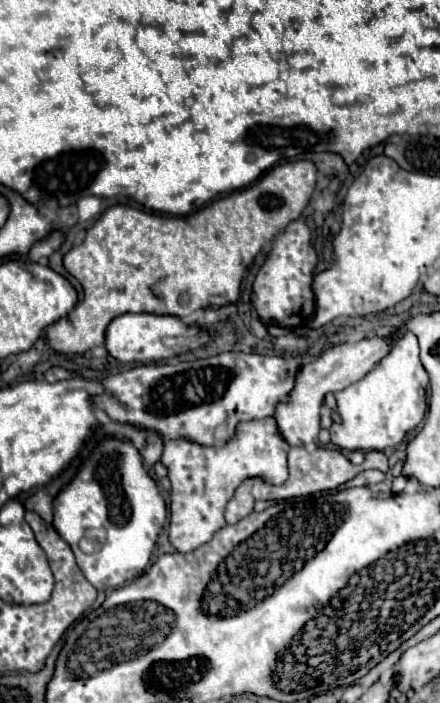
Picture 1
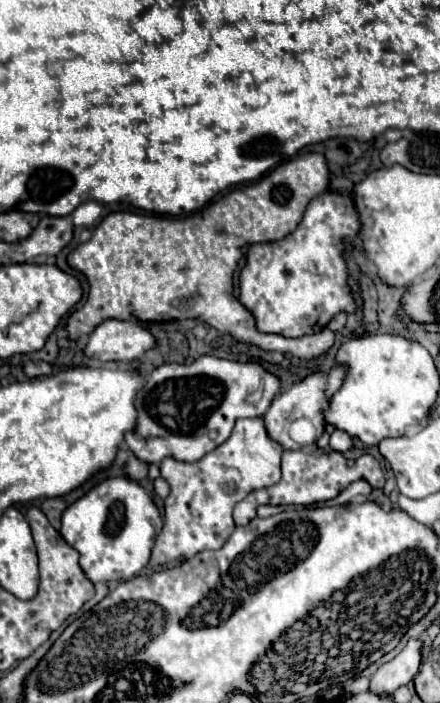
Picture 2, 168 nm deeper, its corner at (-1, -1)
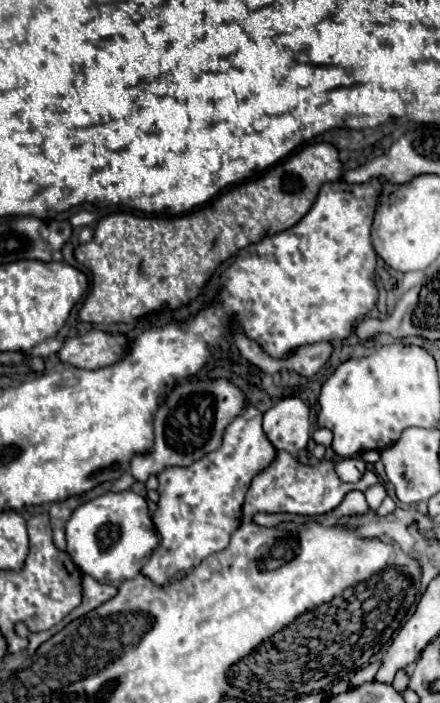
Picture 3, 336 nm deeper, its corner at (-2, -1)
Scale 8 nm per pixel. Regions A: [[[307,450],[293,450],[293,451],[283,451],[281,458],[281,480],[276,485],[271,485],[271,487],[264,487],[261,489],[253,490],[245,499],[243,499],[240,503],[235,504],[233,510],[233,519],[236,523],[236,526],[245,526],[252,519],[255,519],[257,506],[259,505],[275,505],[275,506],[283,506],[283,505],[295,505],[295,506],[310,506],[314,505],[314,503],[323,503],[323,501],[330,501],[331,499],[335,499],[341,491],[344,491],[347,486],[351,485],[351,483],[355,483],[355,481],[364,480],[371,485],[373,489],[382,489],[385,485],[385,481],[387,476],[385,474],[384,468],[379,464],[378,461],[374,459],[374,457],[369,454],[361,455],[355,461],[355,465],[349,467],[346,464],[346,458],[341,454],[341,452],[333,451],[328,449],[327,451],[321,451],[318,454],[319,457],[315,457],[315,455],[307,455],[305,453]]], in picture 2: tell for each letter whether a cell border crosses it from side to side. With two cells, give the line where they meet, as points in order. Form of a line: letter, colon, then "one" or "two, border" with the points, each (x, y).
A: one

